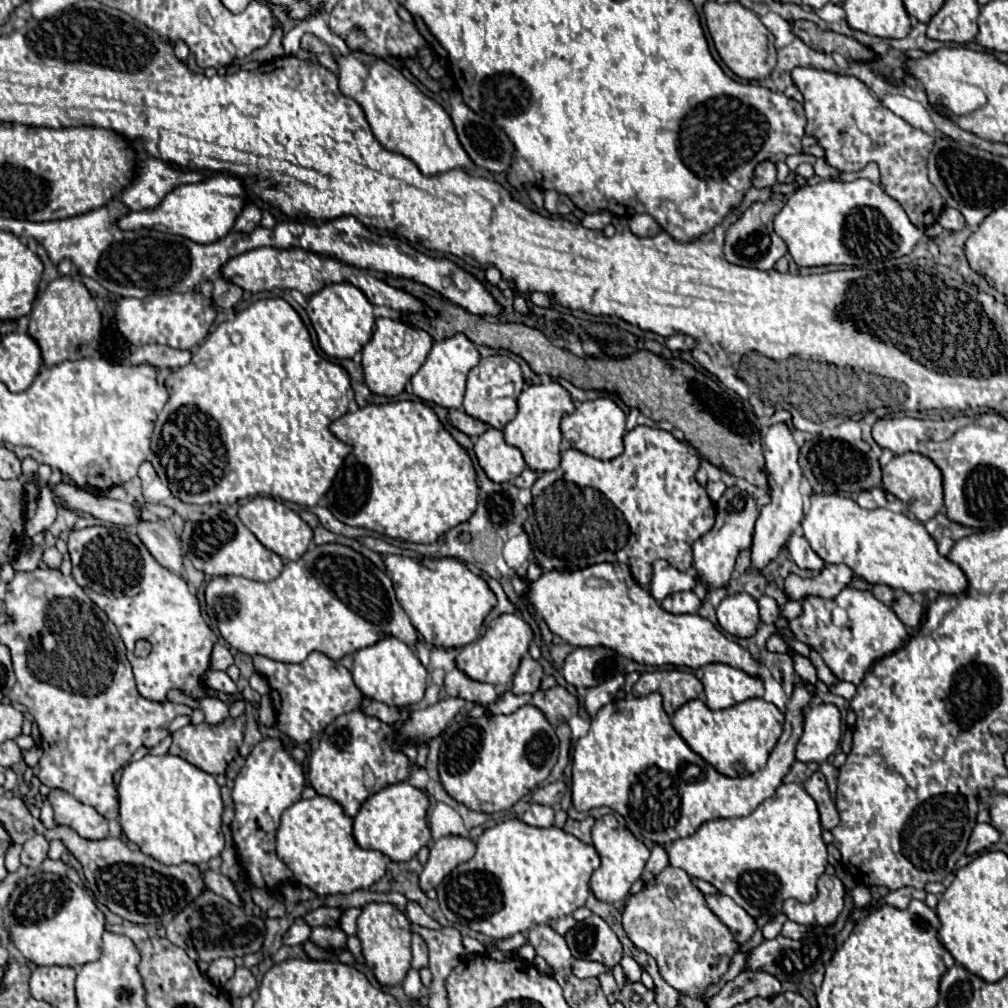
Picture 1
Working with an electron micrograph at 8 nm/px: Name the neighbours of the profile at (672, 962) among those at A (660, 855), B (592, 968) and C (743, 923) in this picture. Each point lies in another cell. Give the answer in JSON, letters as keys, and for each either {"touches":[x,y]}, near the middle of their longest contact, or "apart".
{"A":{"touches":[656,875]},"B":"apart","C":{"touches":[720,921]}}

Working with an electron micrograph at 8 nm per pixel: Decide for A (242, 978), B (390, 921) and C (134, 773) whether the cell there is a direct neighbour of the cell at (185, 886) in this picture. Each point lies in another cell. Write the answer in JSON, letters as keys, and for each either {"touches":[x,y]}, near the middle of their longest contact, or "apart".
{"A":"apart","B":"apart","C":{"touches":[160,861]}}

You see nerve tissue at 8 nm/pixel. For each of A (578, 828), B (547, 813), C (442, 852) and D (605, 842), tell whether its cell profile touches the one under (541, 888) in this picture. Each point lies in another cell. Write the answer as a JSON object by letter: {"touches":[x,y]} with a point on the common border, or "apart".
{"A":{"touches":[577,837]},"B":{"touches":[534,825]},"C":{"touches":[458,865]},"D":{"touches":[596,869]}}

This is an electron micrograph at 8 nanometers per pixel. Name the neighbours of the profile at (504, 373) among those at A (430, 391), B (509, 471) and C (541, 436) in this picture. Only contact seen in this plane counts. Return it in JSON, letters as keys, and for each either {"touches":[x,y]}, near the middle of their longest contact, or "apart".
{"A":{"touches":[465,382]},"B":{"touches":[495,428]},"C":{"touches":[516,409]}}

